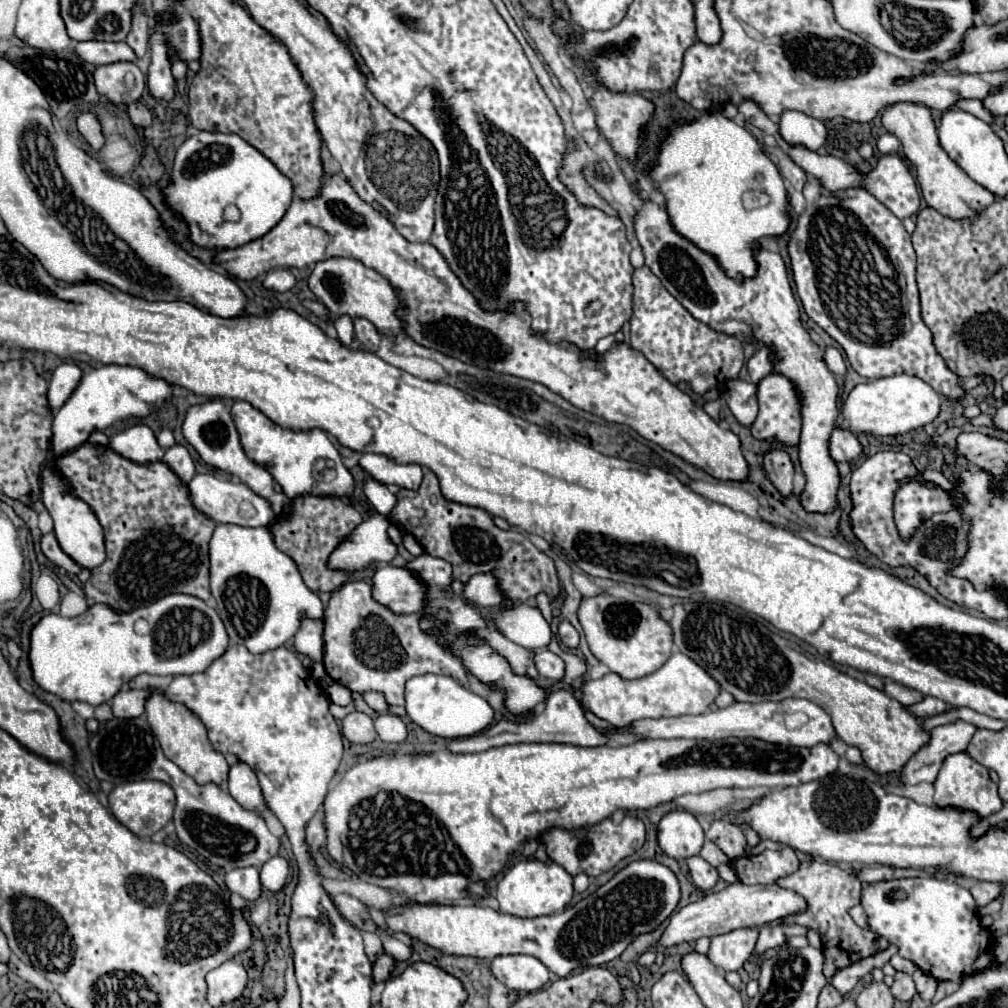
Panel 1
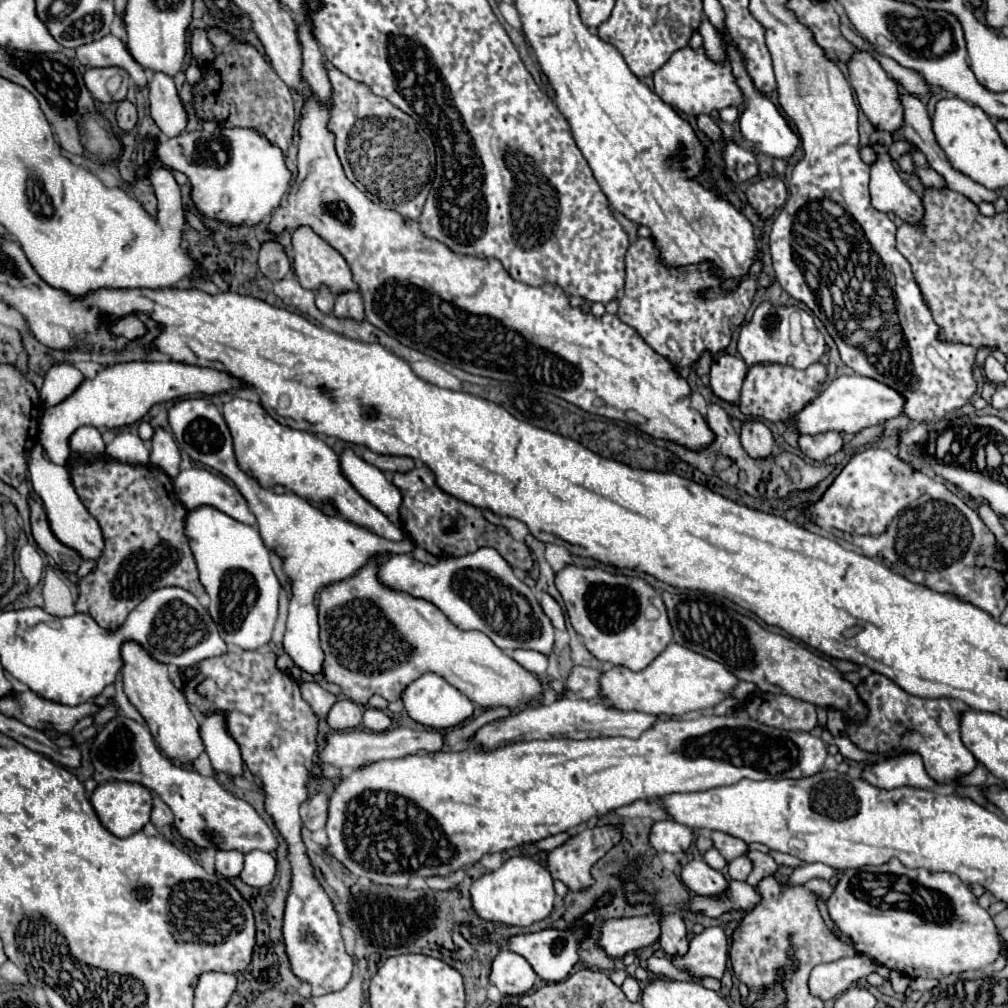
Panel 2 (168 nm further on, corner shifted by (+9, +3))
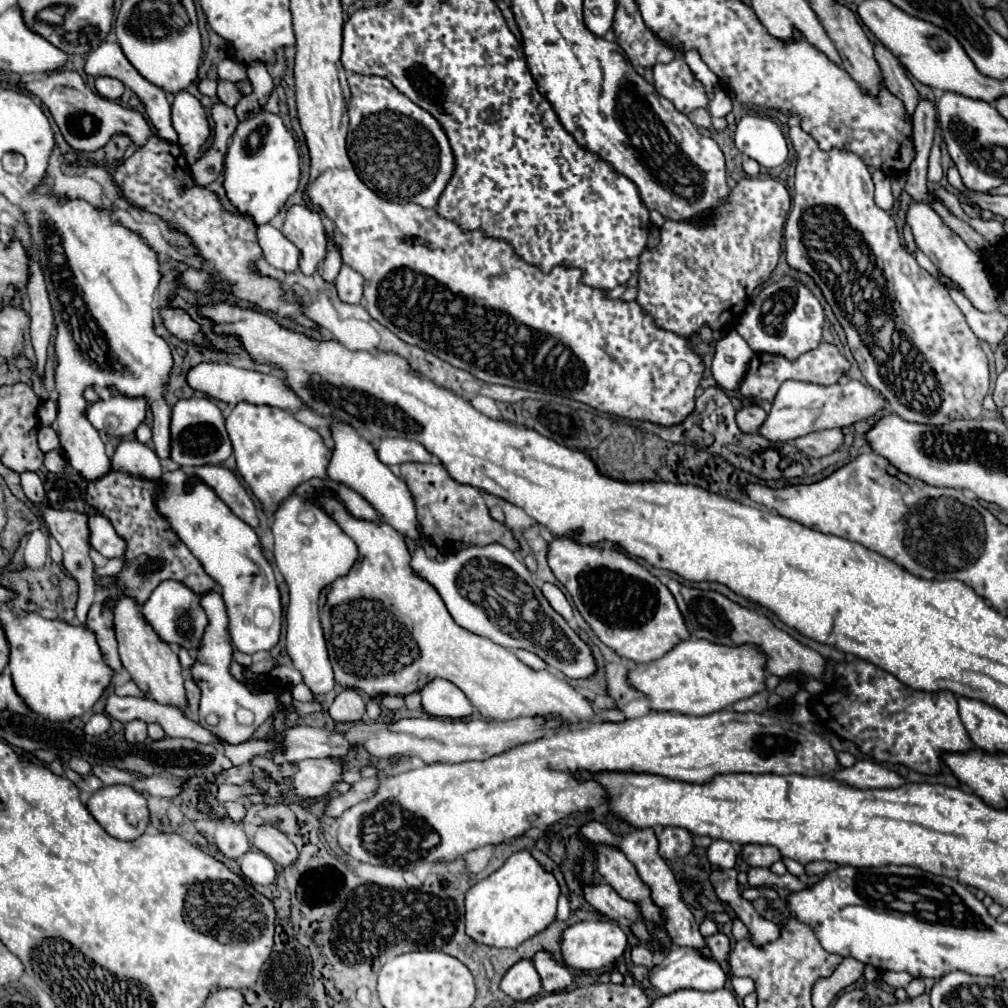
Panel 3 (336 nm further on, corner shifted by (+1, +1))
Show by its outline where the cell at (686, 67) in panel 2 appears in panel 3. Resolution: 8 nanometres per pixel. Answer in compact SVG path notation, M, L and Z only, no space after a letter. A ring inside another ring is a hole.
M676 57L668 65L654 65L654 87L684 115L698 107L708 107L710 103L704 85L694 77L682 57Z

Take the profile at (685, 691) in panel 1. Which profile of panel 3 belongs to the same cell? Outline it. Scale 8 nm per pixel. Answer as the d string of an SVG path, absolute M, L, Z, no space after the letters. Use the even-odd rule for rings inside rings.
M688 639L678 643L662 659L634 667L628 673L628 683L632 689L646 695L652 711L710 715L764 691L764 661L766 657L752 645L724 647L704 639Z

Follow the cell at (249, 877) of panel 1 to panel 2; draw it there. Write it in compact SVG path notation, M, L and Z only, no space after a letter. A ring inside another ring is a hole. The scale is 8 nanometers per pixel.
M216 849L216 871L228 879L240 875L240 865L244 863L244 855L236 849L232 851L222 851Z

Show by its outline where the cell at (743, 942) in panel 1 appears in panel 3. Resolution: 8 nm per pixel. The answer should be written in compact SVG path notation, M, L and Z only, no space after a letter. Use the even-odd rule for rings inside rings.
M674 945L664 961L652 969L650 981L664 995L678 989L716 991L724 987L726 973L714 957Z

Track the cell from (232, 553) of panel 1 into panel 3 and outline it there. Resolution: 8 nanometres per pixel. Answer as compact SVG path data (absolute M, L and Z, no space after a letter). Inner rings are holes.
M182 469L164 473L162 481L164 493L158 499L160 513L172 523L172 529L196 559L200 559L204 571L216 579L226 605L228 633L234 647L248 655L270 651L280 639L282 605L274 569L262 553L258 535L250 525L238 519L210 487L186 475ZM186 483L192 483L190 493L182 491Z

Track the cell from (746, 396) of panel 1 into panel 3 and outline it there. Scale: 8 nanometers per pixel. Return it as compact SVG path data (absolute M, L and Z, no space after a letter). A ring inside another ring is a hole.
M736 331L724 333L716 341L716 355L712 361L716 383L726 391L736 391L740 387L740 379L744 379L744 371L748 371L752 355L754 351Z

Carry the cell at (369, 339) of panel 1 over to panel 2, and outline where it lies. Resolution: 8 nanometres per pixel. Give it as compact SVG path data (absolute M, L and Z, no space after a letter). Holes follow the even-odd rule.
M342 291L342 293L338 293L332 313L336 317L350 317L350 319L362 321L364 319L364 303L360 301L360 293L358 291Z

